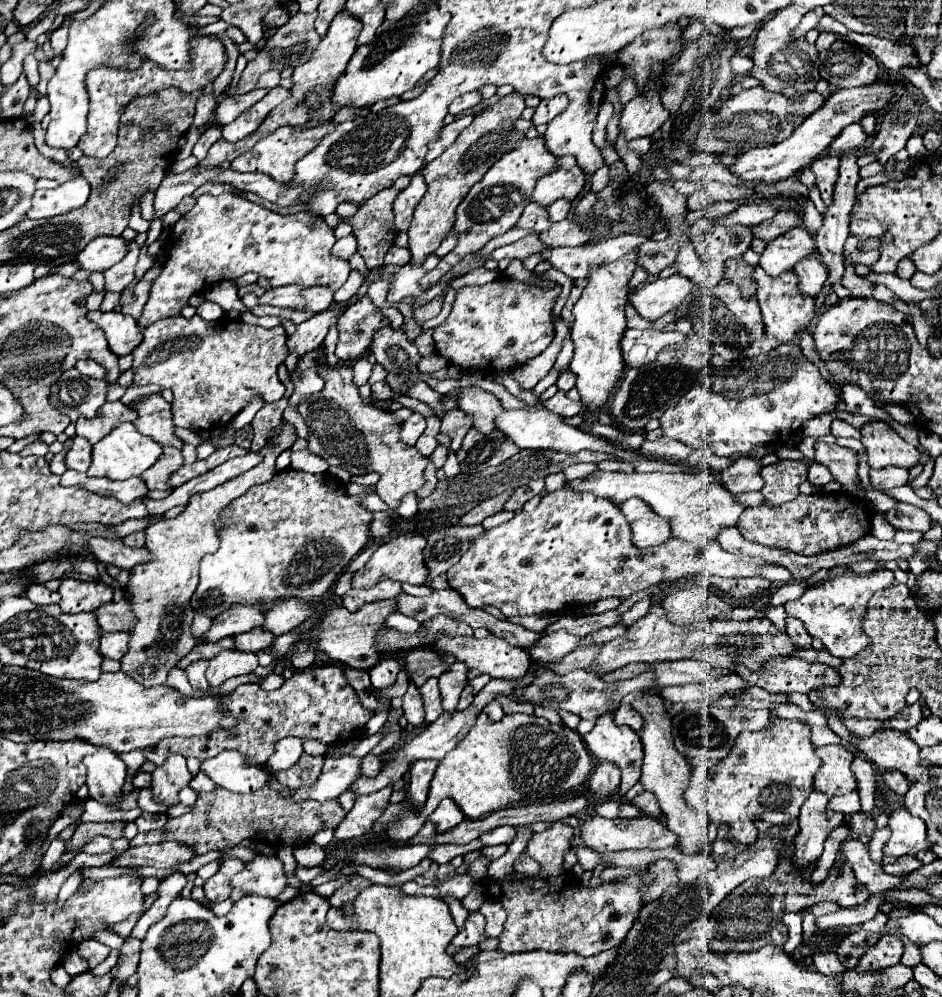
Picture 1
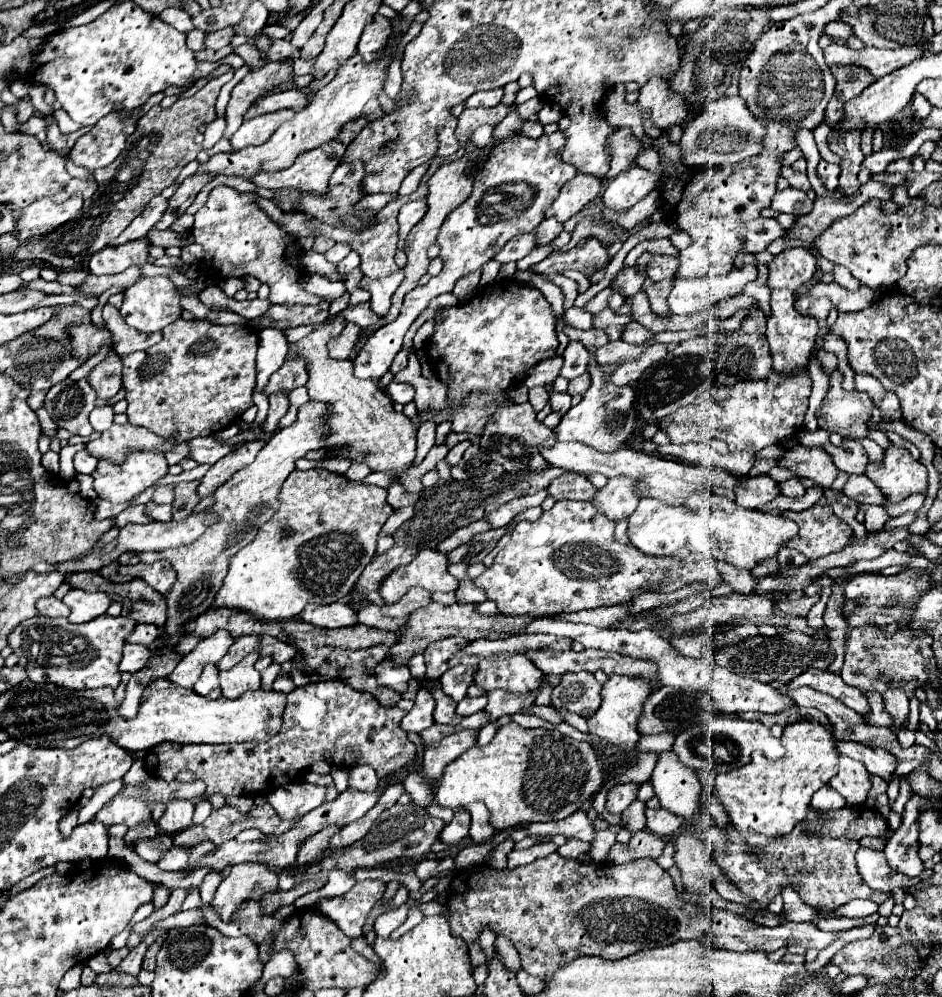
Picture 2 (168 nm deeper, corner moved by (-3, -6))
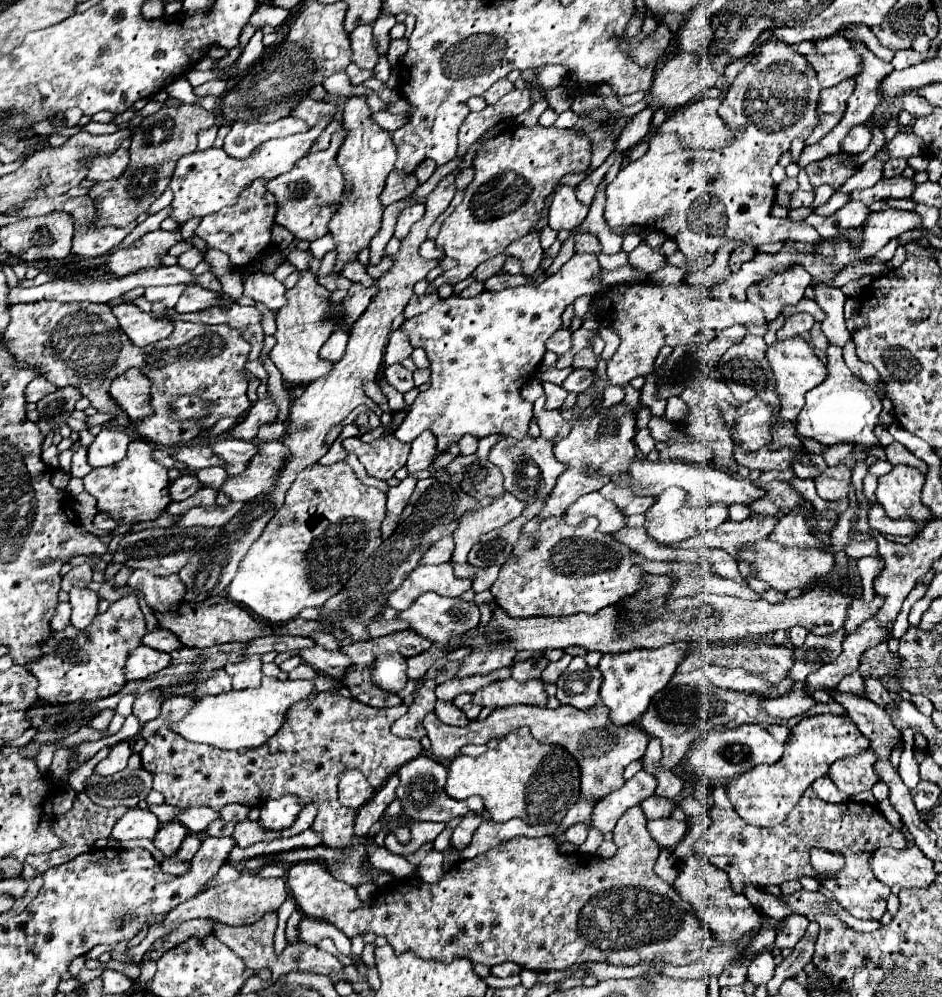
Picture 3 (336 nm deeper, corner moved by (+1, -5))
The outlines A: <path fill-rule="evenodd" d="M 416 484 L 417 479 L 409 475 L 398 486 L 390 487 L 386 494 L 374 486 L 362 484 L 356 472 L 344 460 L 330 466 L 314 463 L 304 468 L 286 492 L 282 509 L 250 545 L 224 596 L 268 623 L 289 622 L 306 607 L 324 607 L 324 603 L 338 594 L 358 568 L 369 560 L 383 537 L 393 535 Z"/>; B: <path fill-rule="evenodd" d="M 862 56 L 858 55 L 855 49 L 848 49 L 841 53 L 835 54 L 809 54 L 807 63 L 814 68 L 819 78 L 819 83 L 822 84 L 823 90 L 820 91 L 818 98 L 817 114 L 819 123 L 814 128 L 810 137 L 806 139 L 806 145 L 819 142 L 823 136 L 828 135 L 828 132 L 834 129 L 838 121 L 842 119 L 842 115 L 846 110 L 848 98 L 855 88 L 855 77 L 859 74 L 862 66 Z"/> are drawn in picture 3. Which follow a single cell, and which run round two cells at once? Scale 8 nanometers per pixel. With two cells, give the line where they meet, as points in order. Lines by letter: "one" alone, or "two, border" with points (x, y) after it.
A: two, border (387, 494), (384, 505), (384, 517), (380, 524), (380, 533), (383, 536)
B: two, border (854, 77), (846, 77), (833, 86), (823, 88)

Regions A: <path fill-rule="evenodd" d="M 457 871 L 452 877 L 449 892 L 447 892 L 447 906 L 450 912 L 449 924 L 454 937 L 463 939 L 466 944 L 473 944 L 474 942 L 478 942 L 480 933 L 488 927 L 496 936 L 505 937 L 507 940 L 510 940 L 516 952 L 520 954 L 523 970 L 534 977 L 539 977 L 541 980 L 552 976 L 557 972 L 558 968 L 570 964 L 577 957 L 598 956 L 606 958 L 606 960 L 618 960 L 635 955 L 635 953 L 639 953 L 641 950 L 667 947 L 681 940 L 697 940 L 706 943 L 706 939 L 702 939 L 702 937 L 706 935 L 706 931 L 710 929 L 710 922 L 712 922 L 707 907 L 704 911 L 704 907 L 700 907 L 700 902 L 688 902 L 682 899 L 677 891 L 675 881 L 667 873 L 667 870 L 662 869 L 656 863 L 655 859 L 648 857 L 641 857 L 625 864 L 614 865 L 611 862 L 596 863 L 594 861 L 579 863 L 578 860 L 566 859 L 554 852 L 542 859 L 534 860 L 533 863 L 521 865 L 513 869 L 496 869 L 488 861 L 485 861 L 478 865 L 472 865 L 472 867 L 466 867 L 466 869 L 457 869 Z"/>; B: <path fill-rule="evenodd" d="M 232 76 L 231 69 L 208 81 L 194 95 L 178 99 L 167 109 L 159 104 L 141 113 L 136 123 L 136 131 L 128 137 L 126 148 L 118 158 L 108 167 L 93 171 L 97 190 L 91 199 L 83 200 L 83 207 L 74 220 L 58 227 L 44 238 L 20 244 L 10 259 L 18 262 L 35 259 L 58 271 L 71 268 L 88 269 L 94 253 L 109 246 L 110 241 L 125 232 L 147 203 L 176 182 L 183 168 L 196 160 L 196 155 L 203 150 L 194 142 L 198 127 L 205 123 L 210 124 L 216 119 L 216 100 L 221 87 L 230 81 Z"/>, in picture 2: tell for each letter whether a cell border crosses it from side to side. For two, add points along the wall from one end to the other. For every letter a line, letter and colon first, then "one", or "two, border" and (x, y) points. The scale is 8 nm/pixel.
A: one
B: one

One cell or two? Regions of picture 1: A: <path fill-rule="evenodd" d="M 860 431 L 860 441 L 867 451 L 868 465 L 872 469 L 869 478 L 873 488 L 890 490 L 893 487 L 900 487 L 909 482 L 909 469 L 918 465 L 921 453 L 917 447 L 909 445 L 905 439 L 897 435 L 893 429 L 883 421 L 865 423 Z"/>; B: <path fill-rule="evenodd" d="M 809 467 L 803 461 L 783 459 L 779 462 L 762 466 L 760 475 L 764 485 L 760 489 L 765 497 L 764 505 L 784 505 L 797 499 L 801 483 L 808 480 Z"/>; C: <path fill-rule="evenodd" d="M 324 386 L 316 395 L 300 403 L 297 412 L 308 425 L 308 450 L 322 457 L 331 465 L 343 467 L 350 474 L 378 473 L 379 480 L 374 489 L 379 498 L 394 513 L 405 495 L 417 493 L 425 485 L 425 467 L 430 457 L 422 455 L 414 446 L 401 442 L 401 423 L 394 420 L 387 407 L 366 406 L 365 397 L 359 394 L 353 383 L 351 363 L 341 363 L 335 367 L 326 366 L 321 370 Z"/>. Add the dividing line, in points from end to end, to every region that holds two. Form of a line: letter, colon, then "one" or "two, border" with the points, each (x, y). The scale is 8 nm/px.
A: two, border (872, 469), (894, 464), (903, 466), (907, 470)
B: one
C: one

